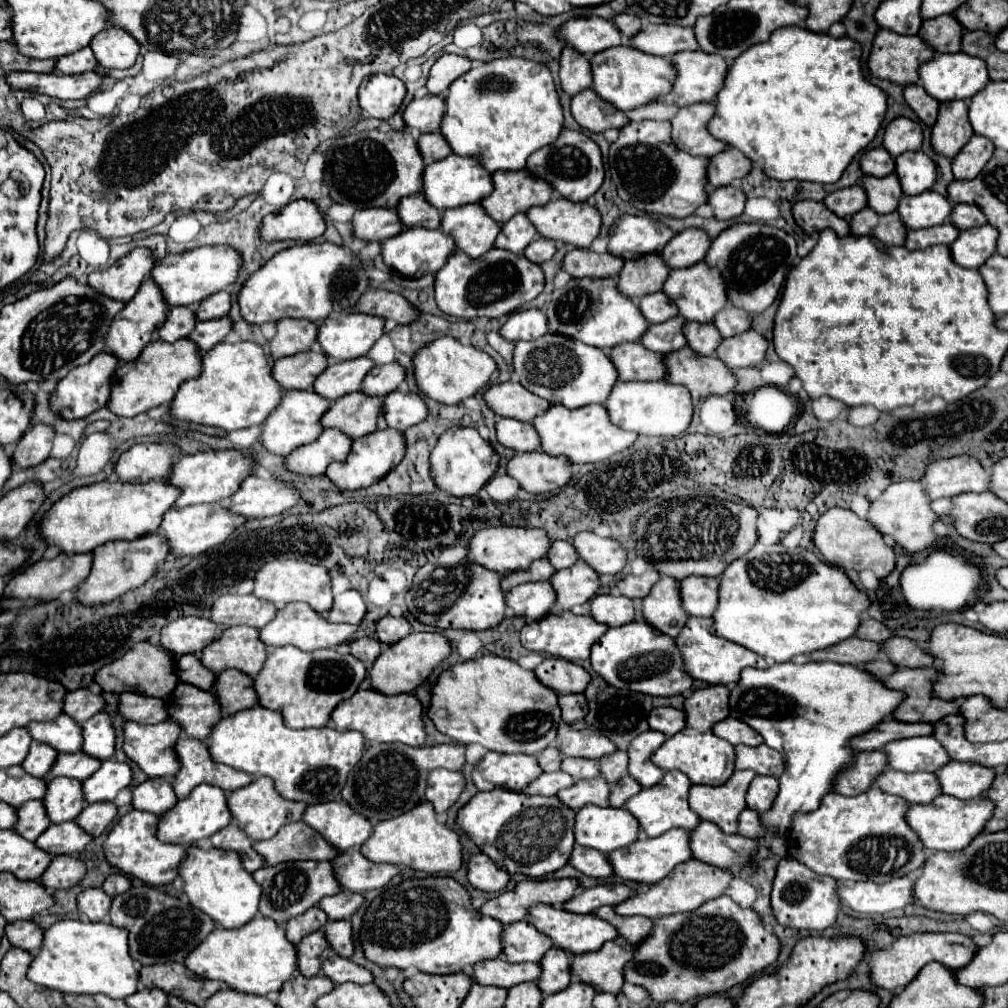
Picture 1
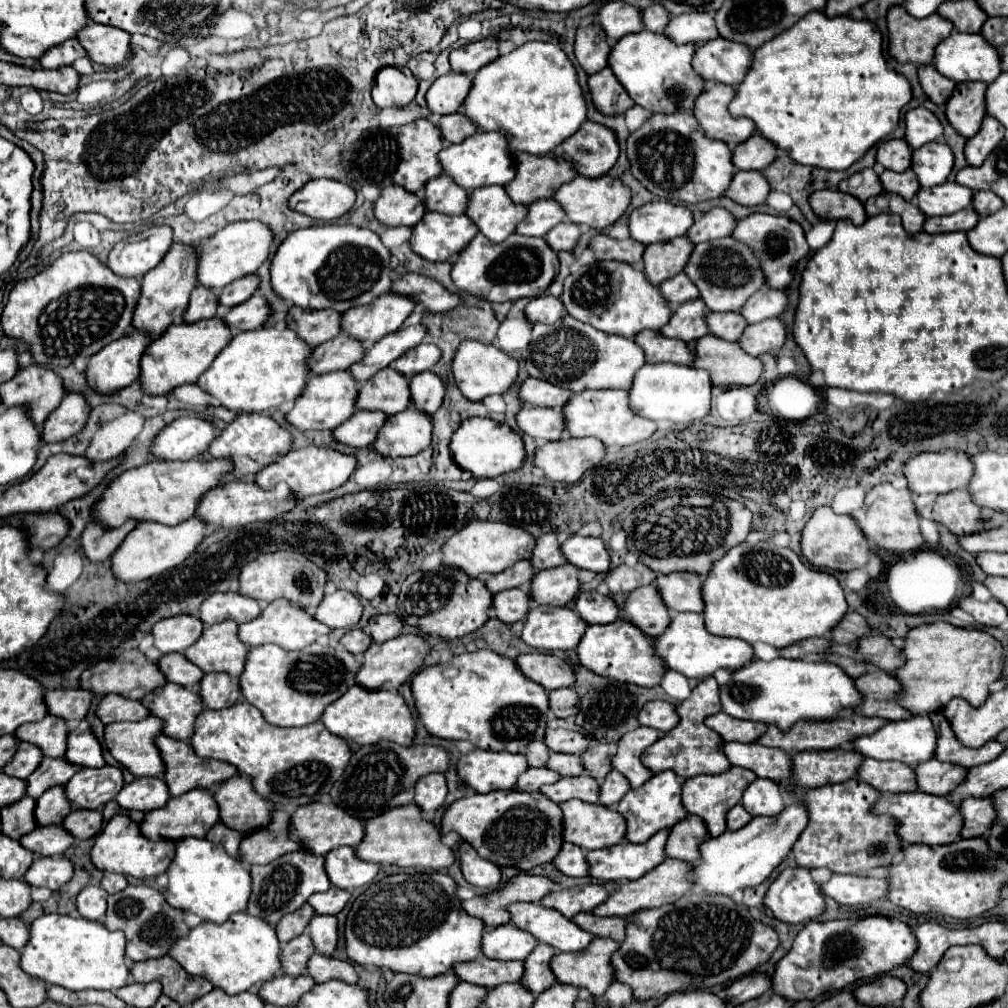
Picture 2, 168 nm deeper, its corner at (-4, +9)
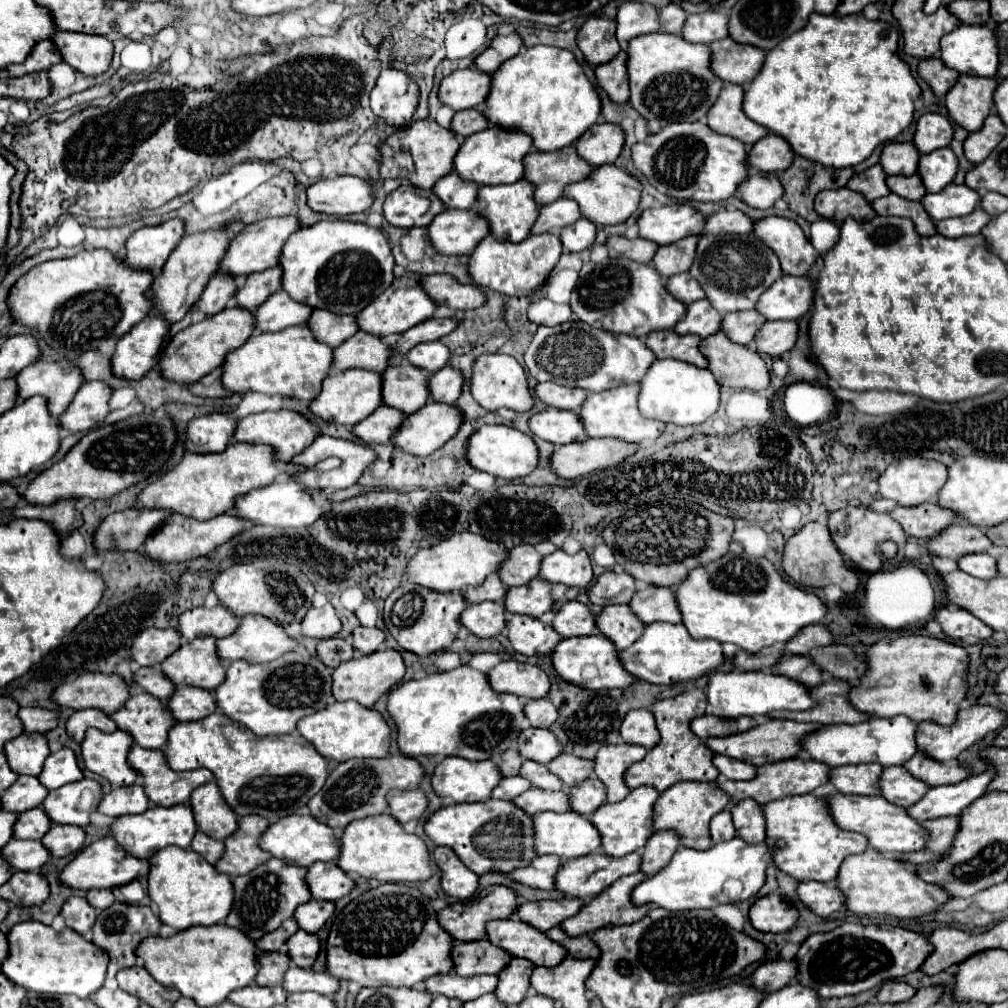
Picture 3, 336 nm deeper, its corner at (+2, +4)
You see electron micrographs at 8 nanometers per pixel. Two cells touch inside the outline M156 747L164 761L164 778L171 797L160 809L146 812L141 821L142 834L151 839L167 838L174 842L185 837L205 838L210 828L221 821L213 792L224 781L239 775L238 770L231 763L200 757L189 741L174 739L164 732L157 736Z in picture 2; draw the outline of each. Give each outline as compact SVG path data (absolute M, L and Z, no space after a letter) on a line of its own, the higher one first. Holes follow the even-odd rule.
M163 732L157 736L156 747L158 747L160 755L164 761L164 778L170 796L172 797L182 796L190 790L196 789L196 786L204 787L215 792L221 783L228 781L231 777L239 775L238 770L235 770L234 765L231 763L204 759L194 751L189 741L174 739L174 737L169 737L167 733Z
M196 786L179 797L170 797L166 805L160 809L147 811L141 821L142 834L151 839L167 838L177 842L185 837L205 838L210 828L221 821L218 803L213 791Z

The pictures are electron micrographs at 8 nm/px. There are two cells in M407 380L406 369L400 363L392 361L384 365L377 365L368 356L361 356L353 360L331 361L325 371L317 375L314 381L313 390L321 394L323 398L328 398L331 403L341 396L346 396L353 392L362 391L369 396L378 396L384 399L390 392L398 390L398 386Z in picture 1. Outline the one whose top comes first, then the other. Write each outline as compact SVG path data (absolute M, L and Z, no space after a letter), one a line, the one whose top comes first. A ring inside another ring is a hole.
M368 356L353 360L331 361L325 371L317 375L313 390L331 403L341 396L360 391L363 378L377 366Z
M392 361L370 369L368 375L363 378L360 391L384 399L390 392L398 390L398 386L405 380L407 380L406 369L400 363Z

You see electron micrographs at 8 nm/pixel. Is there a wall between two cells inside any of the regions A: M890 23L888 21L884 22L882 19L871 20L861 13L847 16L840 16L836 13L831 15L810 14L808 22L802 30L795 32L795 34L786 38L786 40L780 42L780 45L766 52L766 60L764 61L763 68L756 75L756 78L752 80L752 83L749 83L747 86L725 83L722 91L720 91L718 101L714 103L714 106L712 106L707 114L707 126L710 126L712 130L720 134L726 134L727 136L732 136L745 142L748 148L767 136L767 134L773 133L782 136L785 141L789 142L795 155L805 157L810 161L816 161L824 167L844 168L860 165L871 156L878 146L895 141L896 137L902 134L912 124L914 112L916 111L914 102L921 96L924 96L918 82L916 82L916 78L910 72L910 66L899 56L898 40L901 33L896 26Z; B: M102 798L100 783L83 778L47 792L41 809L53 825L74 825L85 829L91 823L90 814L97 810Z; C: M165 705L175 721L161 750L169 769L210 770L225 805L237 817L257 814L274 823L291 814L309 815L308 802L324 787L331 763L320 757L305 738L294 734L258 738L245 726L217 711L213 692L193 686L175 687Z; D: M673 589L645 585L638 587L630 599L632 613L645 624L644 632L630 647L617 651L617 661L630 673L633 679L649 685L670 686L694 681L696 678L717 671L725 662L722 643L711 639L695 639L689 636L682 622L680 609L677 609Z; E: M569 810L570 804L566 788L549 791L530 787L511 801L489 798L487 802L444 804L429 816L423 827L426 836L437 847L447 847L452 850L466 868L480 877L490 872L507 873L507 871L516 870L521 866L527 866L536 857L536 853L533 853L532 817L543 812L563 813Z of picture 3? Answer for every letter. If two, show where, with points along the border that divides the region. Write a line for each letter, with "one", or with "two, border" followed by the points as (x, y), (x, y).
A: two, border (745, 86), (742, 100), (743, 111), (752, 120), (761, 123), (769, 132)
B: one
C: two, border (216, 711), (201, 719), (175, 721)
D: two, border (680, 623), (656, 621), (645, 625)
E: two, border (510, 801), (521, 809), (531, 817)

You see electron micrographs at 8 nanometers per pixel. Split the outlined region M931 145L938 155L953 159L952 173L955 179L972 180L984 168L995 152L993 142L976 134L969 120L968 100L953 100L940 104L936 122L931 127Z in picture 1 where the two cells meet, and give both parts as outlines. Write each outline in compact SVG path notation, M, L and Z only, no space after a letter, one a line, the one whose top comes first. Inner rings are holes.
M968 100L941 103L931 130L934 151L938 155L954 159L975 134L970 125Z
M974 134L952 161L955 179L972 180L984 168L995 152L993 142L981 134Z

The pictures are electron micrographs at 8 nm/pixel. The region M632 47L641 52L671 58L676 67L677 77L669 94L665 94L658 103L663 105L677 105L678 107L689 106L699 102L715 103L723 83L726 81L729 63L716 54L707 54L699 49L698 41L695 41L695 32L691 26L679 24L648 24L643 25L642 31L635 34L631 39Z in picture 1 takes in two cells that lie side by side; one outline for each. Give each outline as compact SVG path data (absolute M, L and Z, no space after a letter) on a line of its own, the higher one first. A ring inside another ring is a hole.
M648 24L631 39L632 47L641 52L669 59L677 52L699 50L691 26L679 24Z
M700 49L677 52L670 58L674 67L676 67L677 77L672 91L662 96L657 102L663 105L674 104L678 107L689 106L689 104L697 104L699 102L715 103L715 98L726 81L730 64L724 58L716 54L707 54Z

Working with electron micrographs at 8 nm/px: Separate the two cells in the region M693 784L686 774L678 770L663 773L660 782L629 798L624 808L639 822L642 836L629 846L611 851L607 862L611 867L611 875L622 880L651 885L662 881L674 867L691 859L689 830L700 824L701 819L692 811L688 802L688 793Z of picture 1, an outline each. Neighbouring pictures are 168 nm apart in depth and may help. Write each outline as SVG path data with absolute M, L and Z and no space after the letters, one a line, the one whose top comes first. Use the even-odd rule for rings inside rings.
M670 770L663 773L662 780L656 785L643 788L636 796L629 798L624 808L638 820L642 836L645 837L655 838L672 828L693 830L700 824L701 819L692 811L688 802L688 793L692 785L686 774L678 770Z
M672 828L666 833L655 838L640 836L636 842L631 842L629 846L611 851L607 855L607 862L611 867L611 875L618 876L622 880L638 882L651 885L662 881L674 867L686 860L691 859L689 831L683 828Z

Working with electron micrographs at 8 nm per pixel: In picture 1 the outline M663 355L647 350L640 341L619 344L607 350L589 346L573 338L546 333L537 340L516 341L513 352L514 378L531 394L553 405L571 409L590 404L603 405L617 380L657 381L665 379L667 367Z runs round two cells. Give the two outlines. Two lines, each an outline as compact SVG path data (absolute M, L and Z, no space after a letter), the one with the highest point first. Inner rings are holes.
M546 333L537 340L516 341L512 371L514 378L531 394L545 398L553 405L558 404L571 409L590 404L603 405L610 396L614 383L619 380L618 370L615 370L615 366L605 349L589 346L579 340L554 333Z
M640 341L619 344L606 351L622 381L657 381L667 376L664 356L647 350Z

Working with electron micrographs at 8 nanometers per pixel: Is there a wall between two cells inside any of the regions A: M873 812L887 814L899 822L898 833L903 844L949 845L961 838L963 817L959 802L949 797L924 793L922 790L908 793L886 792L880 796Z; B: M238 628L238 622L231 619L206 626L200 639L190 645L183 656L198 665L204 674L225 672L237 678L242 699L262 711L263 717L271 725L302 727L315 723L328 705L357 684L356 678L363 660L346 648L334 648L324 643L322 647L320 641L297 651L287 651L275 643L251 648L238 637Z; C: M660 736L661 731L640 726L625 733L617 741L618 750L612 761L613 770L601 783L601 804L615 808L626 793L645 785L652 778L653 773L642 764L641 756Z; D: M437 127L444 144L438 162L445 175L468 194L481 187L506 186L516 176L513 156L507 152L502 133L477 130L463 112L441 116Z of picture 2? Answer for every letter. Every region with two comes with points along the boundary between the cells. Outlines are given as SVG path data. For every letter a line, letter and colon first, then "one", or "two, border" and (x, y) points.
A: one
B: two, border (250, 647), (246, 653), (245, 666), (238, 678)
C: two, border (613, 770), (617, 770), (633, 787)
D: two, border (477, 131), (474, 131), (460, 142), (444, 145)

